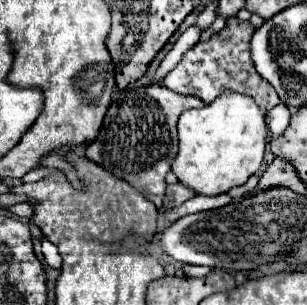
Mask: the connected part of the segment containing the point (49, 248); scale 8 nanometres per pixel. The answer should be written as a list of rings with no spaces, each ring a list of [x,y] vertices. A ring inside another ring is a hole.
[[[43,239],[41,245],[43,245],[43,259],[45,259],[45,263],[49,267],[53,267],[53,269],[59,269],[61,267],[61,255],[59,255],[57,247],[49,239]]]

